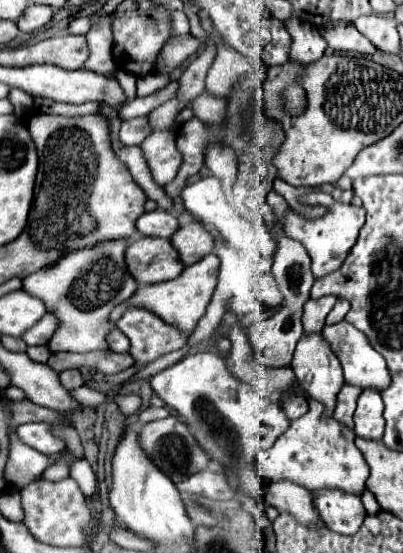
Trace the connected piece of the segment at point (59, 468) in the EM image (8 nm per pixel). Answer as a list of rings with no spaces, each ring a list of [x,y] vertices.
[[[67,448],[63,451],[63,457],[57,463],[51,465],[42,474],[48,481],[59,481],[69,476],[69,461],[73,461],[74,456],[70,454]]]

